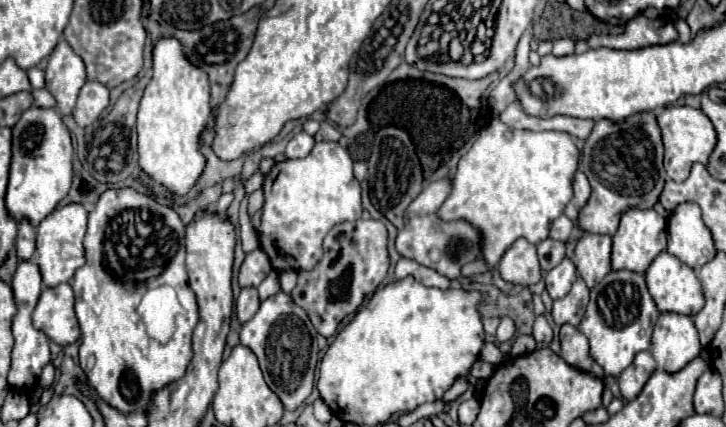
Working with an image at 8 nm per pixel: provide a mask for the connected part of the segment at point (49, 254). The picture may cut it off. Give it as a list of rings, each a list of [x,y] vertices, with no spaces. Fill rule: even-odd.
[[[66,204],[62,208],[56,208],[52,214],[48,214],[36,232],[36,256],[34,262],[40,268],[42,284],[48,288],[54,288],[62,282],[68,282],[74,272],[86,262],[84,260],[84,246],[82,238],[86,234],[86,210],[82,204]]]

